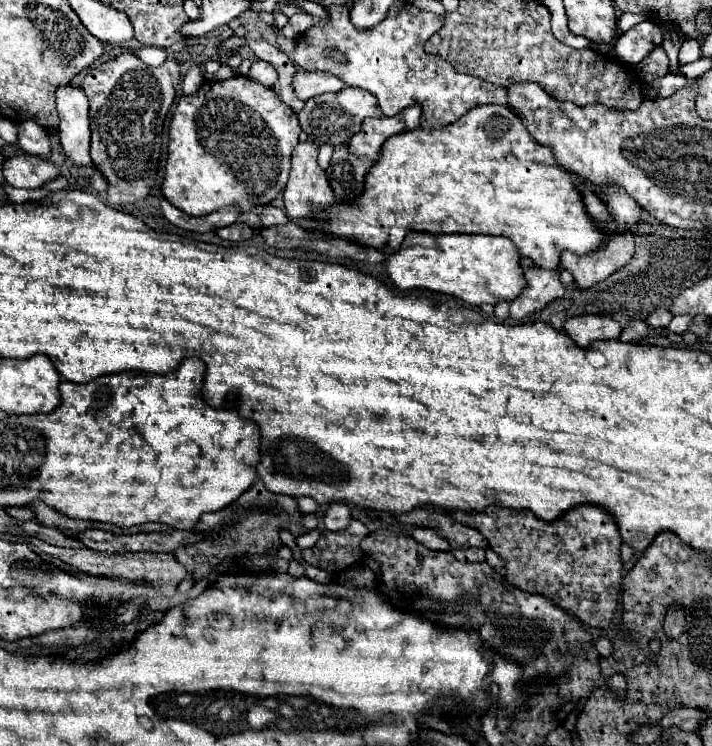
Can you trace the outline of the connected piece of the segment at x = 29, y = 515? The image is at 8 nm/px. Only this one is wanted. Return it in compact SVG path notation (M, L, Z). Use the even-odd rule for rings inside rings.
M22 506L22 508L4 508L8 516L16 520L36 520L34 518L34 508L32 506Z

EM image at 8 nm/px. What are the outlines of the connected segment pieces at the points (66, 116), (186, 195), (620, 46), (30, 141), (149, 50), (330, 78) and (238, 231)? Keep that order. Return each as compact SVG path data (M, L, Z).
M72 82L66 86L60 86L56 90L56 108L58 108L58 116L60 116L60 124L58 124L58 134L60 134L60 142L62 148L66 152L66 156L76 164L76 166L90 166L90 118L88 118L88 98L82 90L82 86L74 86Z
M246 76L206 80L196 94L182 96L170 122L168 164L162 184L164 198L190 216L206 216L226 206L240 206L242 212L270 204L286 186L290 152L302 132L296 112L288 108L272 88Z
M638 24L616 40L616 56L626 66L638 66L656 46L662 44L662 40L658 24Z
M24 120L18 126L18 144L22 146L22 150L26 154L32 156L50 156L52 148L50 148L50 138L48 132L42 126L36 126L36 122L32 120Z
M142 46L134 52L144 64L148 66L160 66L166 60L166 50L162 48L152 48L152 46Z
M298 72L292 80L292 86L294 86L294 94L300 100L310 100L324 92L338 92L346 84L328 72Z
M232 224L232 226L226 226L226 228L220 228L216 230L216 234L222 238L222 240L230 240L230 242L242 242L242 240L248 240L254 236L254 230L246 224Z

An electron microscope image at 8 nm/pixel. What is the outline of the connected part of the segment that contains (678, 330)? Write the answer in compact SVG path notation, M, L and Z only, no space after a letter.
M674 316L668 330L672 330L674 334L686 334L690 332L690 324L692 324L692 316Z

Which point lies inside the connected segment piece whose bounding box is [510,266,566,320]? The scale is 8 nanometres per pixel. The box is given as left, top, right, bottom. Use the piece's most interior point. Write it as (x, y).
(544, 286)

